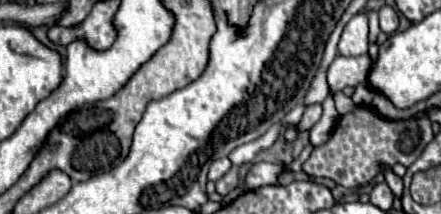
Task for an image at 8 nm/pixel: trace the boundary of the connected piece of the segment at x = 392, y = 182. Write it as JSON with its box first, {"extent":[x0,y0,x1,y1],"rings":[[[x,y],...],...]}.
{"extent":[381,165,403,197],"rings":[[[381,165],[381,173],[385,175],[385,181],[389,183],[393,195],[401,197],[401,193],[403,193],[403,181],[401,181],[401,177],[397,177],[389,165]]]}

